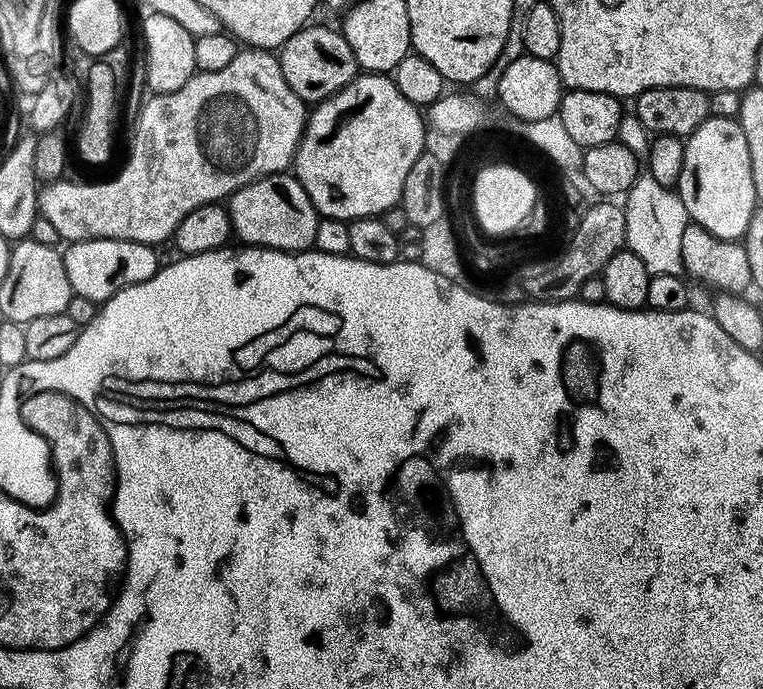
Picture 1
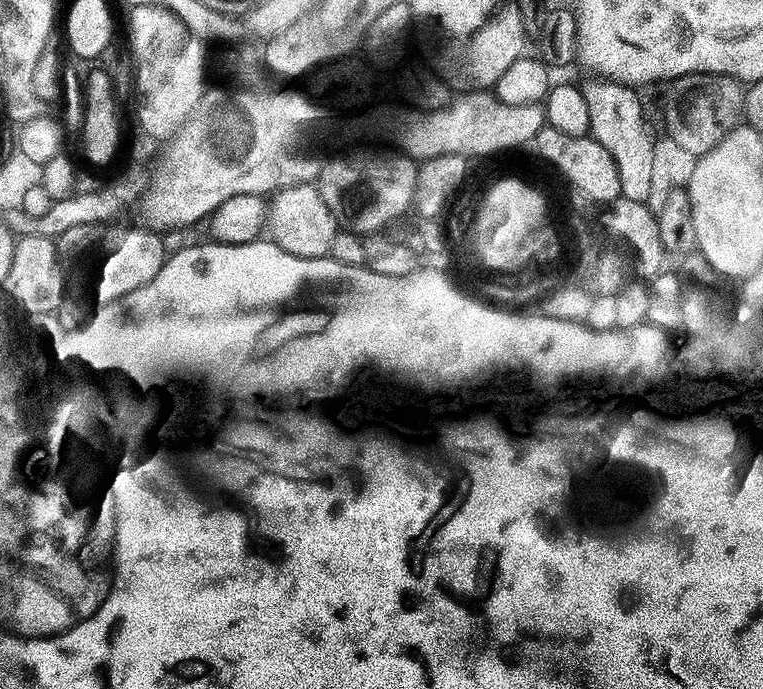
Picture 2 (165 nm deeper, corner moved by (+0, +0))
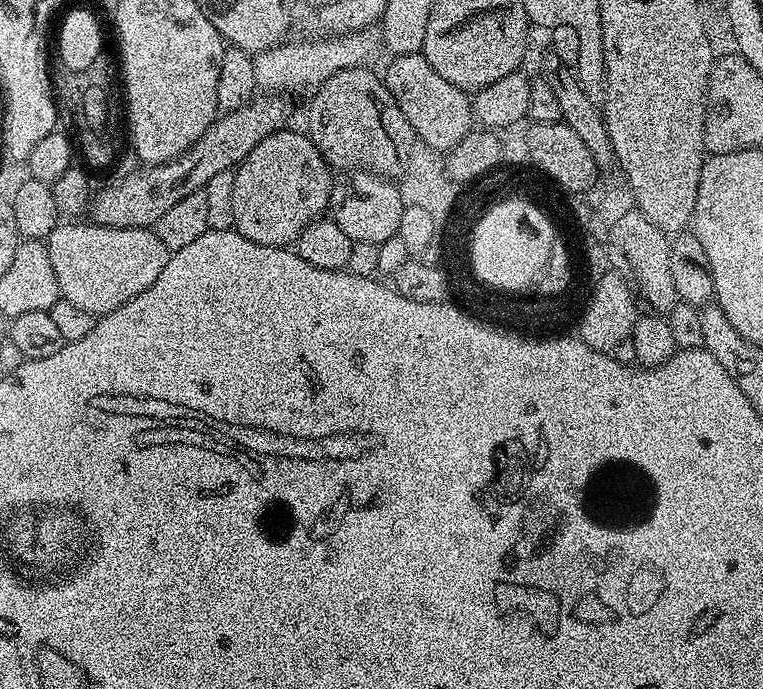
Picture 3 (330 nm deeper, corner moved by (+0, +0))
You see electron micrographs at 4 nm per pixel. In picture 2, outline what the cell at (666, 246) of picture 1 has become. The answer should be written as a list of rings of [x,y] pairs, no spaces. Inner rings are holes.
[[[588,78],[582,84],[582,91],[590,118],[590,134],[598,142],[602,142],[606,150],[610,150],[610,158],[614,158],[614,166],[618,166],[618,182],[622,182],[620,195],[631,200],[645,201],[650,194],[657,137],[648,129],[644,108],[640,105],[639,94],[636,93],[639,91],[603,78]]]

